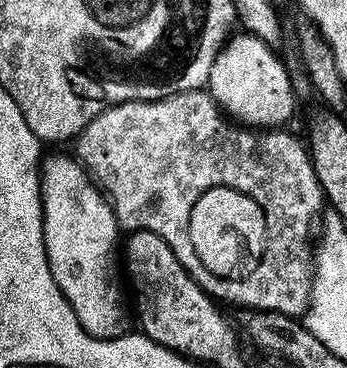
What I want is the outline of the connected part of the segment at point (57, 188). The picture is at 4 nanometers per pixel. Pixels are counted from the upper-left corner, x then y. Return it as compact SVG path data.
M74 155L68 156L51 156L42 161L41 171L39 173L39 197L43 203L43 241L45 242L45 254L47 255L47 265L53 274L53 282L57 282L57 286L61 290L63 299L69 302L69 306L73 306L73 314L77 314L77 322L81 322L81 326L90 336L95 336L98 340L112 340L118 336L124 335L128 331L127 328L127 312L129 316L129 308L123 305L123 292L125 296L125 288L119 285L119 276L121 280L121 268L115 265L115 247L120 247L121 229L119 227L119 219L115 216L115 210L111 207L110 199L104 194L103 190L88 176L86 169L76 160Z

